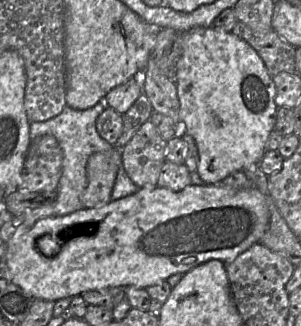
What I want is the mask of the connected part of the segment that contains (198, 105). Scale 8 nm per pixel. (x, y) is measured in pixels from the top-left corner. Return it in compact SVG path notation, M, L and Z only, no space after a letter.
M198 27L183 35L183 53L177 67L176 88L180 101L179 135L191 135L198 148L196 171L205 184L222 181L235 171L251 164L259 164L271 131L275 127L278 106L275 104L276 87L267 68L246 41L231 31L221 28Z

